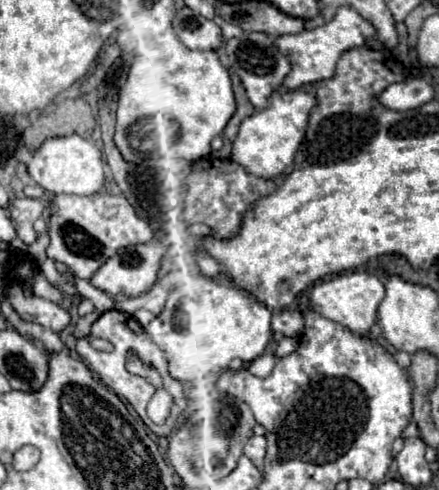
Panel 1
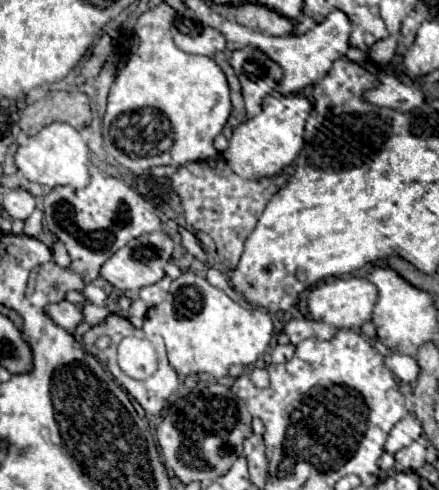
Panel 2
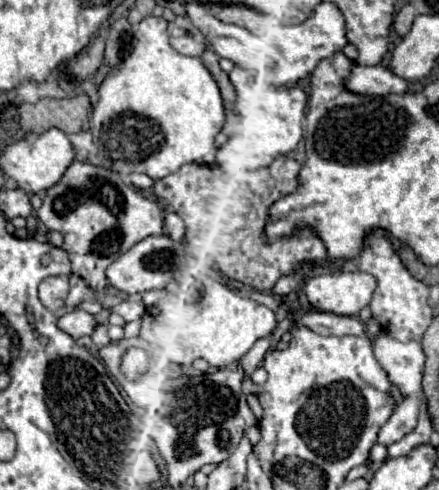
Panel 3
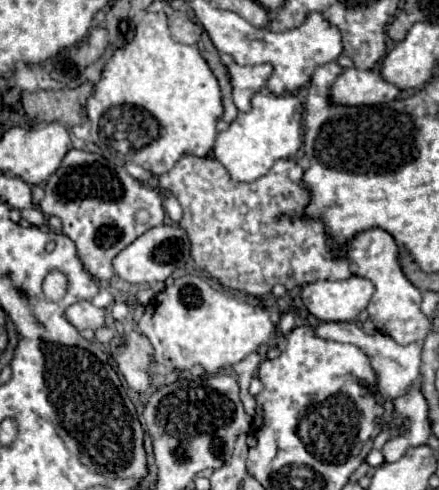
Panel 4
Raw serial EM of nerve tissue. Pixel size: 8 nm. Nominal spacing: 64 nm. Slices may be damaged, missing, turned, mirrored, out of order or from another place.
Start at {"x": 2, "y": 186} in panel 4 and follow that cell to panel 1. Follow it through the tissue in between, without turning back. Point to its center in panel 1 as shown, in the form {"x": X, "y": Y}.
{"x": 23, "y": 211}

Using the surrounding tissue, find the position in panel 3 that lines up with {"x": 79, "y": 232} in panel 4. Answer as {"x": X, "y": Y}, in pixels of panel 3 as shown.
{"x": 77, "y": 240}

